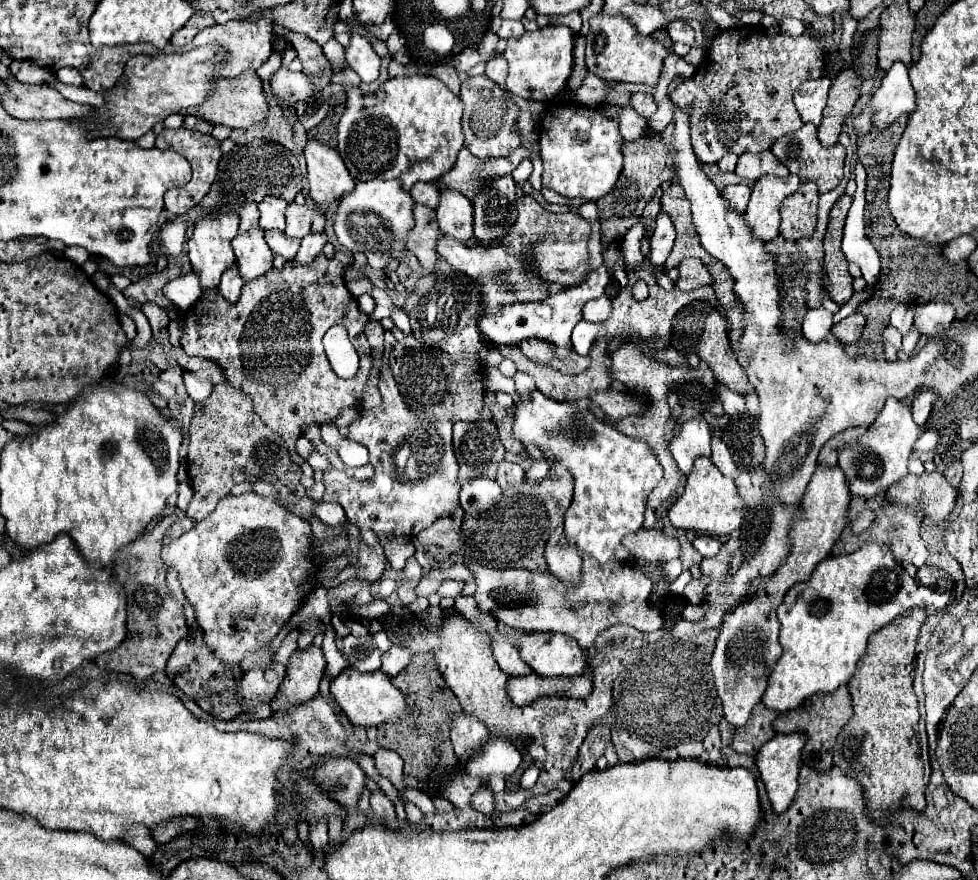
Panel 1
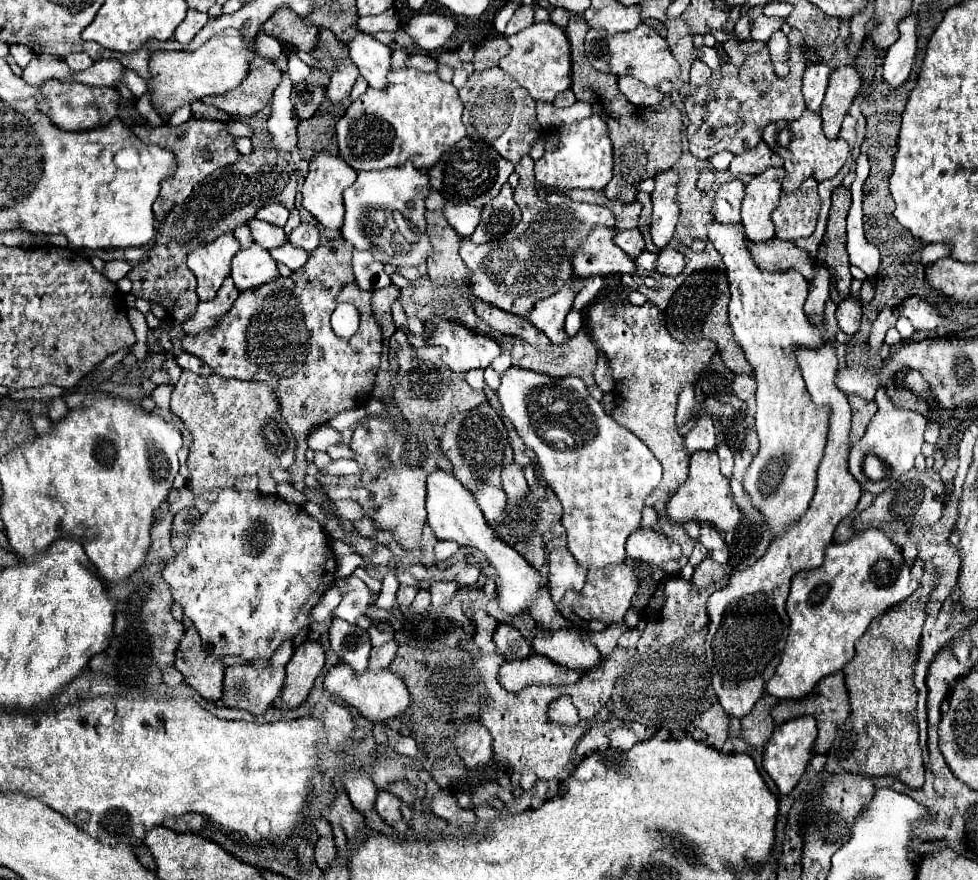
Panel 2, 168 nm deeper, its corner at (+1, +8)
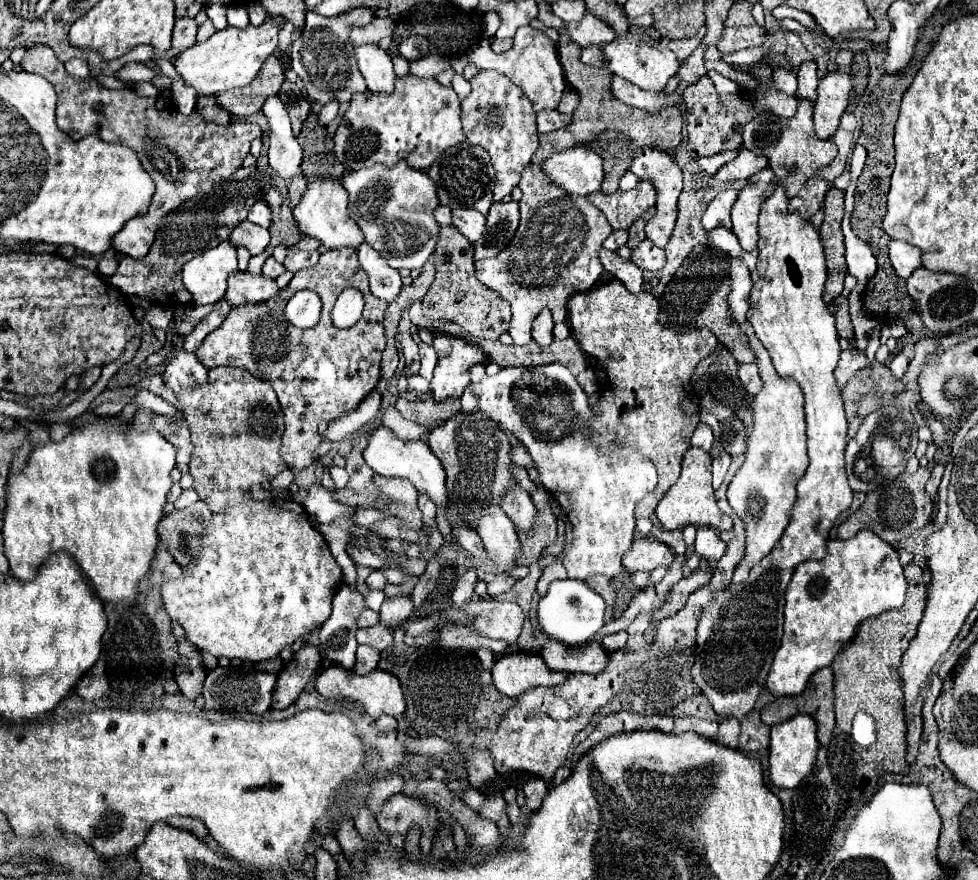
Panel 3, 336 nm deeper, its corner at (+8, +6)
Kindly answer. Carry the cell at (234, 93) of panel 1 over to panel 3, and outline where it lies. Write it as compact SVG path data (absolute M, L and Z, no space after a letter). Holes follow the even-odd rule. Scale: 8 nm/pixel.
M276 55L268 57L256 79L244 87L244 89L232 89L218 95L218 103L222 109L226 109L230 115L236 117L248 117L252 113L258 113L270 95L278 95L280 87L284 83L284 69Z

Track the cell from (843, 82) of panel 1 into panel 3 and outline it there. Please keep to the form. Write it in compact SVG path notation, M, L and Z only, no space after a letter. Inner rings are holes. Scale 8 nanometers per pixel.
M828 73L820 79L818 99L814 103L814 131L818 139L830 139L840 123L842 113L850 103L850 75L848 73Z

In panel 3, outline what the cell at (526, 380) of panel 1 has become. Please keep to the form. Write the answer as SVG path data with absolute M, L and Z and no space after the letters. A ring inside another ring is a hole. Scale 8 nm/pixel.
M528 165L522 171L518 187L522 189L522 199L520 227L512 239L516 245L508 245L494 259L476 261L476 277L510 303L512 319L508 332L513 344L522 346L532 340L532 322L538 311L548 307L554 323L564 321L568 297L576 291L588 291L598 281L604 271L598 251L612 227L588 197L572 195L556 187L556 183L548 183L548 175L538 165Z

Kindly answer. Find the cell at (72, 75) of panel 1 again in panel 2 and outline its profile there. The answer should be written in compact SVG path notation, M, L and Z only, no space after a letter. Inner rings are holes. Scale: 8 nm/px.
M71 53L71 55L65 57L65 63L67 63L73 71L83 71L83 69L87 69L87 67L93 65L93 61L91 61L91 57L89 57L87 53Z

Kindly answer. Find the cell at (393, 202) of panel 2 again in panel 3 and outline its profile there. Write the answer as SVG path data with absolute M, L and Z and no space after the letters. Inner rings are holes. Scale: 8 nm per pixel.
M400 161L392 169L374 165L348 173L342 179L348 191L348 215L364 231L366 243L374 247L390 267L394 269L422 269L426 259L432 255L438 239L438 223L434 209L440 205L436 195L436 183L408 163Z

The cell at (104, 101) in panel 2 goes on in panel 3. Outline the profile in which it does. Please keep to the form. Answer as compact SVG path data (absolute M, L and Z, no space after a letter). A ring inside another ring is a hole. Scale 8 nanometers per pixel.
M44 45L28 47L22 59L22 67L32 73L44 75L58 93L56 119L60 131L72 139L82 139L86 135L98 135L110 143L122 143L138 153L142 167L150 173L156 183L156 191L150 199L150 207L142 217L130 219L120 233L112 237L112 247L128 257L142 259L156 235L158 221L180 207L186 199L192 199L200 193L210 193L216 183L226 181L242 165L244 157L250 151L250 143L256 137L262 137L262 127L254 123L230 123L216 125L204 121L198 111L182 115L172 105L168 109L158 109L156 99L140 97L132 89L104 89L94 79L76 79L66 73L64 63L58 61L52 49ZM144 135L144 147L142 147Z

